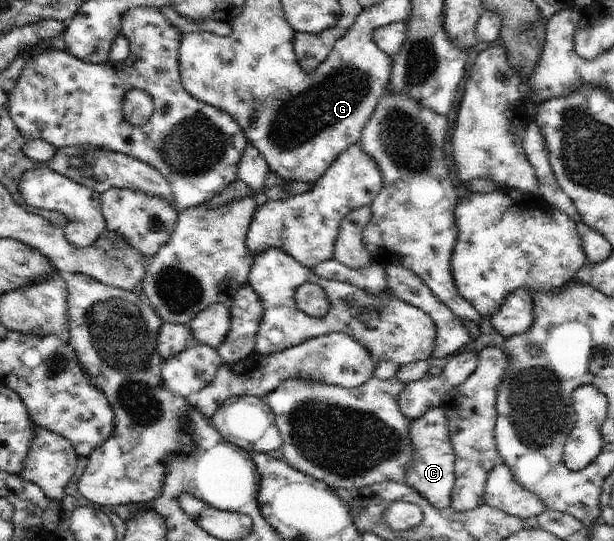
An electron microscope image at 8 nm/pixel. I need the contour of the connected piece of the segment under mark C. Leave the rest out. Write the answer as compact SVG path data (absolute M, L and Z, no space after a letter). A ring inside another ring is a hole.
M442 407L428 410L424 415L412 421L410 426L411 442L415 449L414 459L406 470L405 484L429 501L436 509L451 506L451 495L456 476L454 462L456 456L449 434L447 413ZM408 471L408 472L407 472Z

